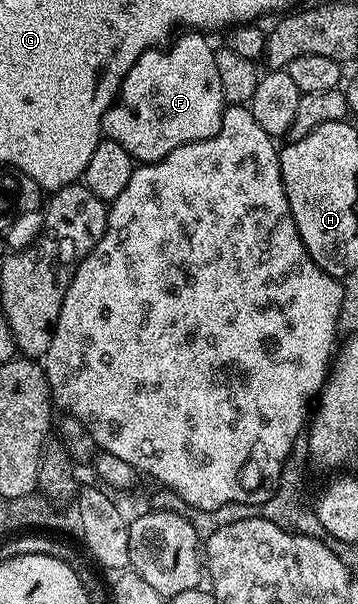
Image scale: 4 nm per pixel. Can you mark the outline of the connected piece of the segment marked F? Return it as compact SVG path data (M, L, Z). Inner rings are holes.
M187 30L166 46L141 54L125 74L115 103L103 115L102 135L117 146L125 146L139 164L157 162L177 146L208 140L221 130L225 101L217 75L216 49L203 36L202 31Z

